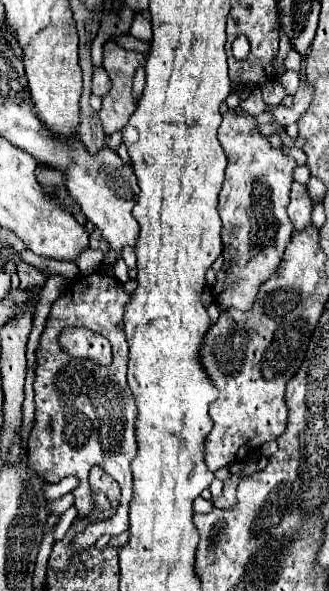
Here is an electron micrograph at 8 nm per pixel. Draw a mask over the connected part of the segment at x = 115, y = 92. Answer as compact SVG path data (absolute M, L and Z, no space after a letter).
M112 40L104 44L104 68L112 80L112 90L102 98L102 110L98 116L106 134L122 130L128 124L130 114L136 110L132 98L132 76L136 68L145 63L146 57L142 53L125 50Z

